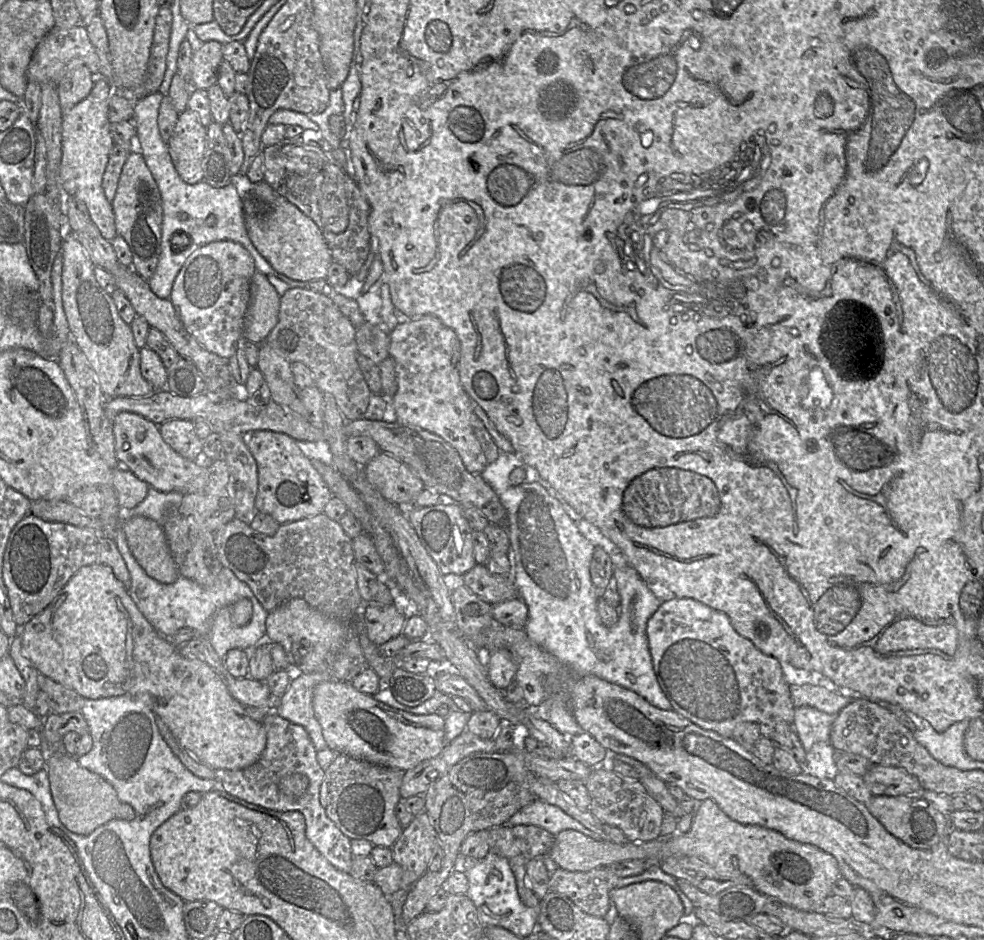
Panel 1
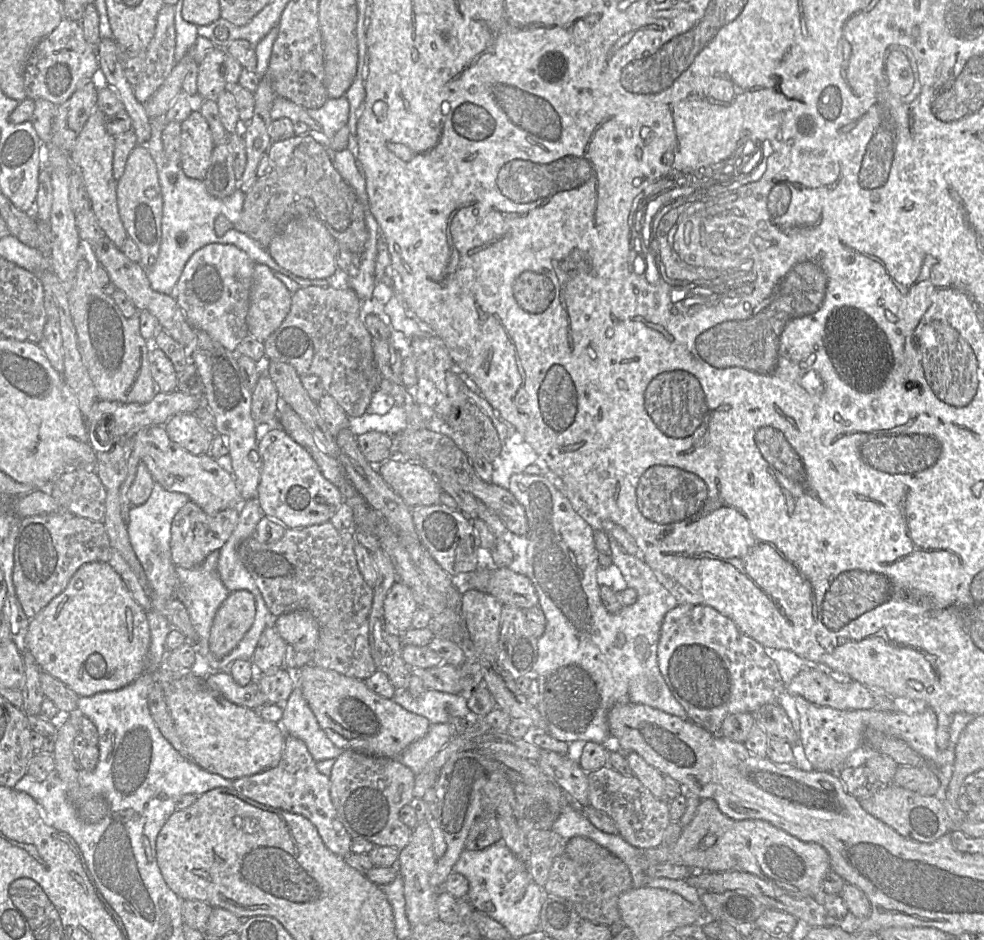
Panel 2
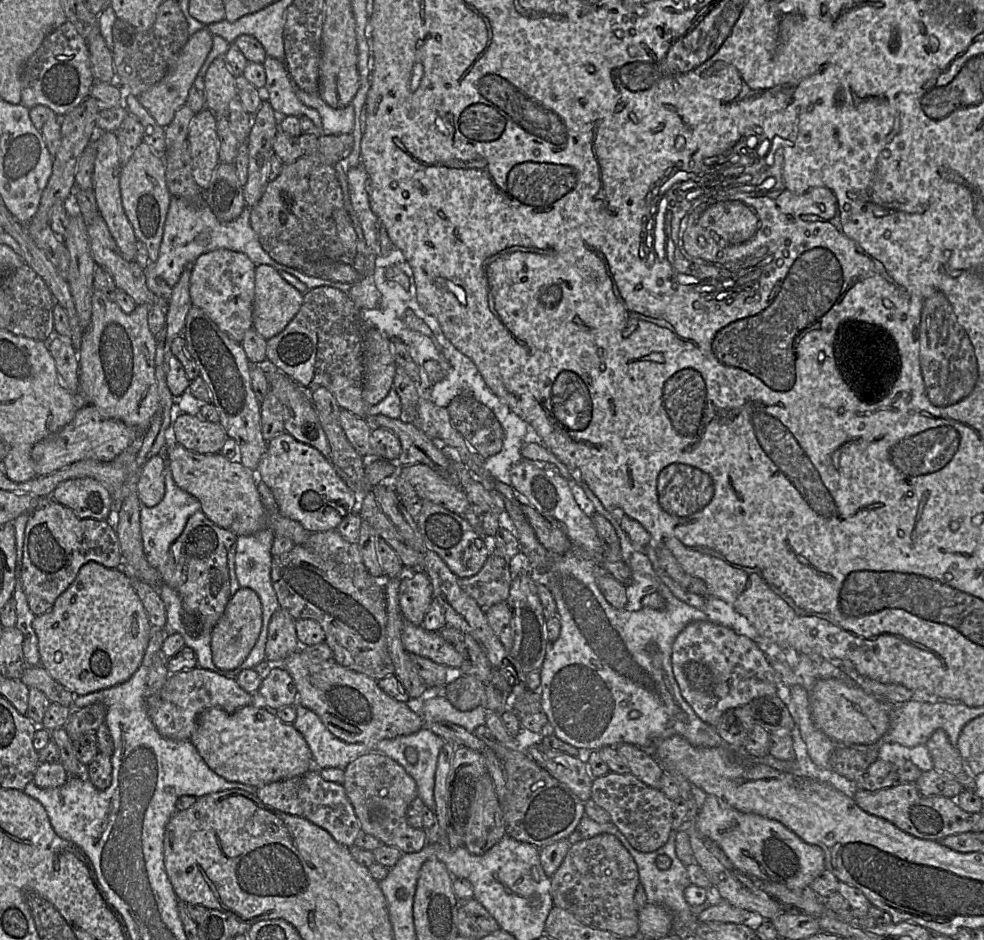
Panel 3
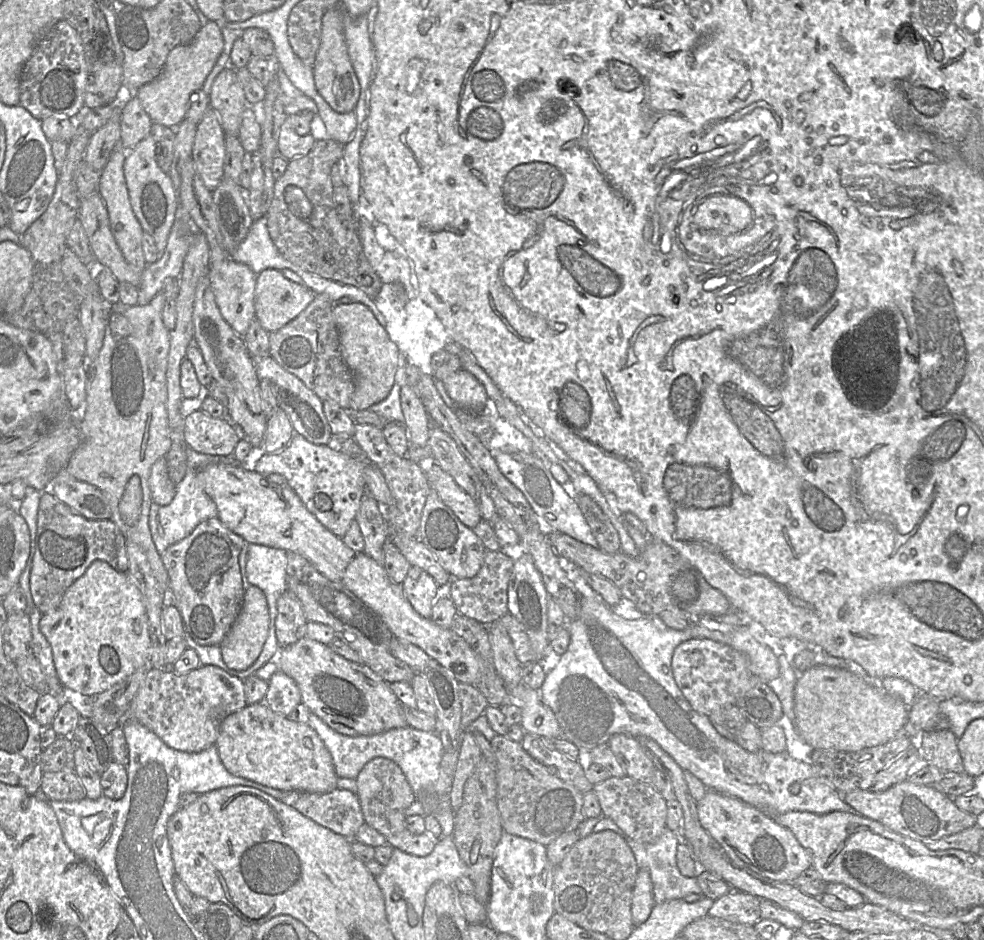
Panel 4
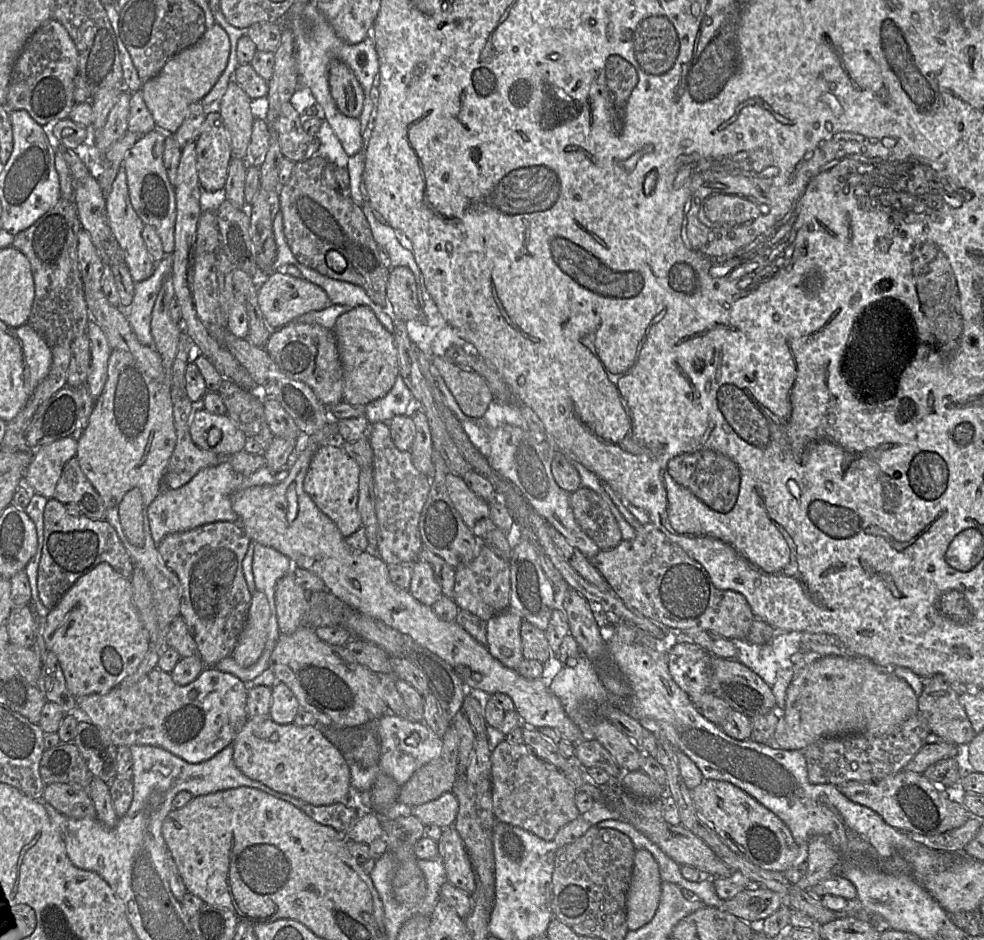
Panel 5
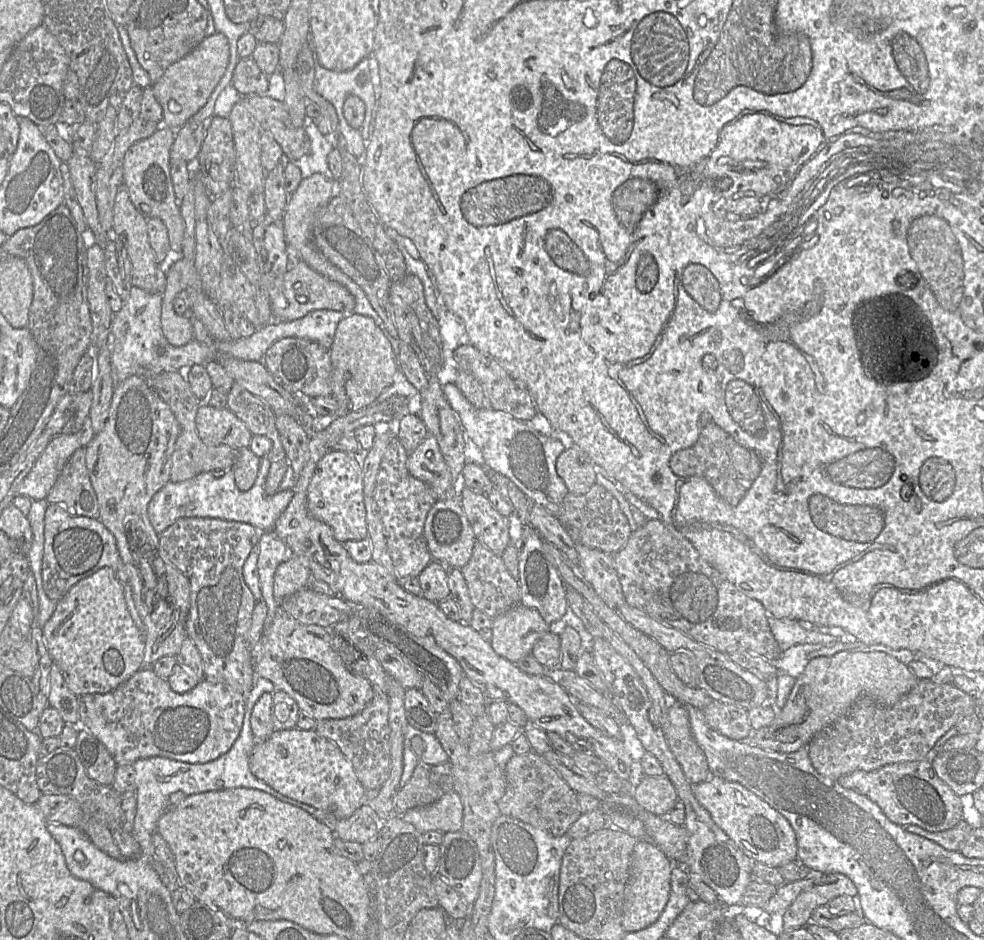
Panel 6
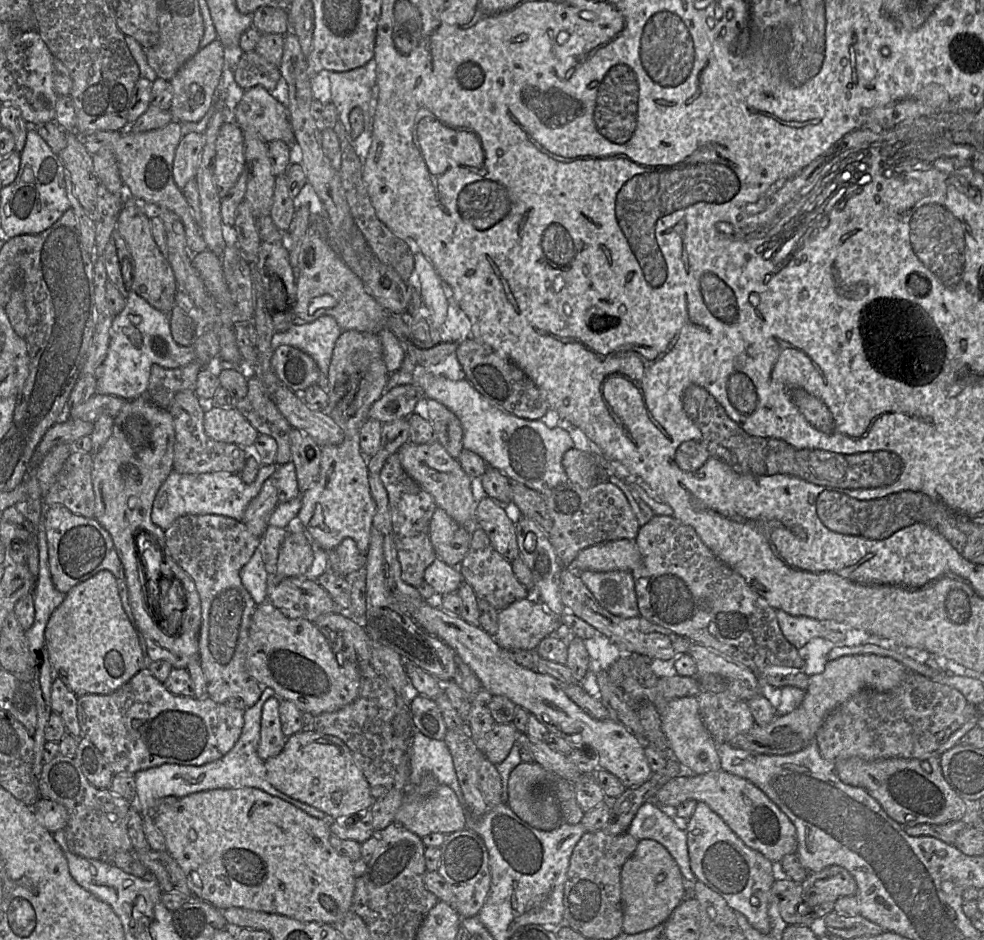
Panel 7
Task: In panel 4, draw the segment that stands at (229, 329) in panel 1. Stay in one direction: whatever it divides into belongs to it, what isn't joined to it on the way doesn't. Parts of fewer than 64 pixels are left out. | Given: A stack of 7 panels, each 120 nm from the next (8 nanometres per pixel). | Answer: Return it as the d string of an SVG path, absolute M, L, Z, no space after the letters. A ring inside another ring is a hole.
M209 258L207 275L222 317L238 336L244 337L251 322L256 318L254 292L257 274L246 264L236 262L231 258L211 264Z

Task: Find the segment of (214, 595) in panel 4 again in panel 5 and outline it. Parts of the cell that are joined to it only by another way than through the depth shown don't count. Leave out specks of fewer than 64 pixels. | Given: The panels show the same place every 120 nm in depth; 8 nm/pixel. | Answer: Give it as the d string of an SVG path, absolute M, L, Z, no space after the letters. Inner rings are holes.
M217 521L187 531L167 534L158 544L161 560L180 581L180 613L198 646L199 656L206 667L214 667L221 659L232 655L245 626L252 594L243 574L242 561L251 541L238 522Z

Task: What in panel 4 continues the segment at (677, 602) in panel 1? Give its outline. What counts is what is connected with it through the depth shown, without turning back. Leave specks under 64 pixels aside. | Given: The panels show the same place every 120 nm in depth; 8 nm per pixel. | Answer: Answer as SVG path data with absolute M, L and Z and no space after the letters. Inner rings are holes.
M707 638L681 642L673 652L671 667L674 680L698 713L709 716L721 707L735 705L739 697L757 683L746 656L732 647Z

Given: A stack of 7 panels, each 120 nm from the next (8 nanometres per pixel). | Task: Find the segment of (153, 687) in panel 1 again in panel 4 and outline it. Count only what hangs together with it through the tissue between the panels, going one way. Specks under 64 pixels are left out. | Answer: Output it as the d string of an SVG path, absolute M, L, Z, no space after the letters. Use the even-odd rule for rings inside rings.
M93 561L91 565L86 569L85 573L77 580L75 580L72 585L66 590L58 607L55 608L53 611L41 616L39 627L42 634L51 646L57 676L61 684L64 686L64 689L79 692L80 694L85 696L97 696L100 693L108 690L115 684L121 682L138 669L146 667L148 665L151 639L148 630L148 617L143 603L141 591L127 572L121 572L114 569L106 561ZM265 702L248 704L221 723L215 746L225 768L234 776L281 791L328 793L337 788L332 756L317 732L273 712Z

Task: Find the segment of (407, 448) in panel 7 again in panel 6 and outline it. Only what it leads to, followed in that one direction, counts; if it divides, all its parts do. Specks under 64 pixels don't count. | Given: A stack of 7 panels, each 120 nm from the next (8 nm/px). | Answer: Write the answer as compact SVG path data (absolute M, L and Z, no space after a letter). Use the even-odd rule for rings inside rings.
M428 434L423 442L408 453L410 474L428 485L437 499L442 499L452 487L452 475L441 454L436 438Z

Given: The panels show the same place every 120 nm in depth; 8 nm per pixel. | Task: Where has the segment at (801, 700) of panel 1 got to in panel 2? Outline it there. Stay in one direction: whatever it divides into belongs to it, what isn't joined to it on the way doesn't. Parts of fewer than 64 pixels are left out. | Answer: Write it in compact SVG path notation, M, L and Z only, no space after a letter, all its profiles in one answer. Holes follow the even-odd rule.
M802 670L786 691L818 706L837 710L874 710L875 707L871 689L857 681L839 682L830 673L820 670Z

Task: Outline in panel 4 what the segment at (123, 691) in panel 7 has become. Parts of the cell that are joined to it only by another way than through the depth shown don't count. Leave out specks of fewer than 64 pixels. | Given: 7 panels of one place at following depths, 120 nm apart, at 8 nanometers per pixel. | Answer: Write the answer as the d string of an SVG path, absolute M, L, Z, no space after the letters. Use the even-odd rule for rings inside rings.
M200 665L182 675L174 673L171 668L149 668L129 708L119 719L119 726L128 720L136 720L173 749L201 752L215 745L222 721L246 705L244 681L226 673L218 666Z

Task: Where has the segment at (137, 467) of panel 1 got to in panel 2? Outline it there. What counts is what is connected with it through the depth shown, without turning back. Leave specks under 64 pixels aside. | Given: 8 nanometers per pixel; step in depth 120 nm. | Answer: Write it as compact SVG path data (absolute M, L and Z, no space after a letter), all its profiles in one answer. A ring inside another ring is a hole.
M163 426L144 428L137 432L129 442L132 444L132 454L139 457L154 481L165 490L188 495L209 515L228 508L239 509L240 515L241 501L245 500L237 489L235 478L211 455L194 455L183 449L169 438Z

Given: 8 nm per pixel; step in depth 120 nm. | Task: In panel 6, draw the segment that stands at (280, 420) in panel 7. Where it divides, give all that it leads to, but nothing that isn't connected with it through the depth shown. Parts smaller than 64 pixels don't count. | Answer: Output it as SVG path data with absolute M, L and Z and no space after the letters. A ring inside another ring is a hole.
M236 382L227 394L227 398L227 408L248 427L253 435L263 435L272 441L272 448L266 458L271 462L286 458L275 424L276 415L270 406Z

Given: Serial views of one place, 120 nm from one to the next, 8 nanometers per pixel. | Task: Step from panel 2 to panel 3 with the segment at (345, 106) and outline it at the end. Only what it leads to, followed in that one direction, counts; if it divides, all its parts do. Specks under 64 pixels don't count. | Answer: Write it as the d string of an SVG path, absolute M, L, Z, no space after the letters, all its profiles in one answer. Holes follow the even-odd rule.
M292 80L292 88L304 106L317 110L322 122L323 135L340 135L353 132L354 107L352 104L344 108L332 108L319 94L309 94L300 89Z

